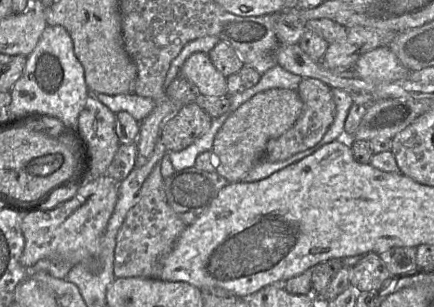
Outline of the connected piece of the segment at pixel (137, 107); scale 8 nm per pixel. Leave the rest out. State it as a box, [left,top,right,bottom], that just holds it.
[95,94,155,123]

